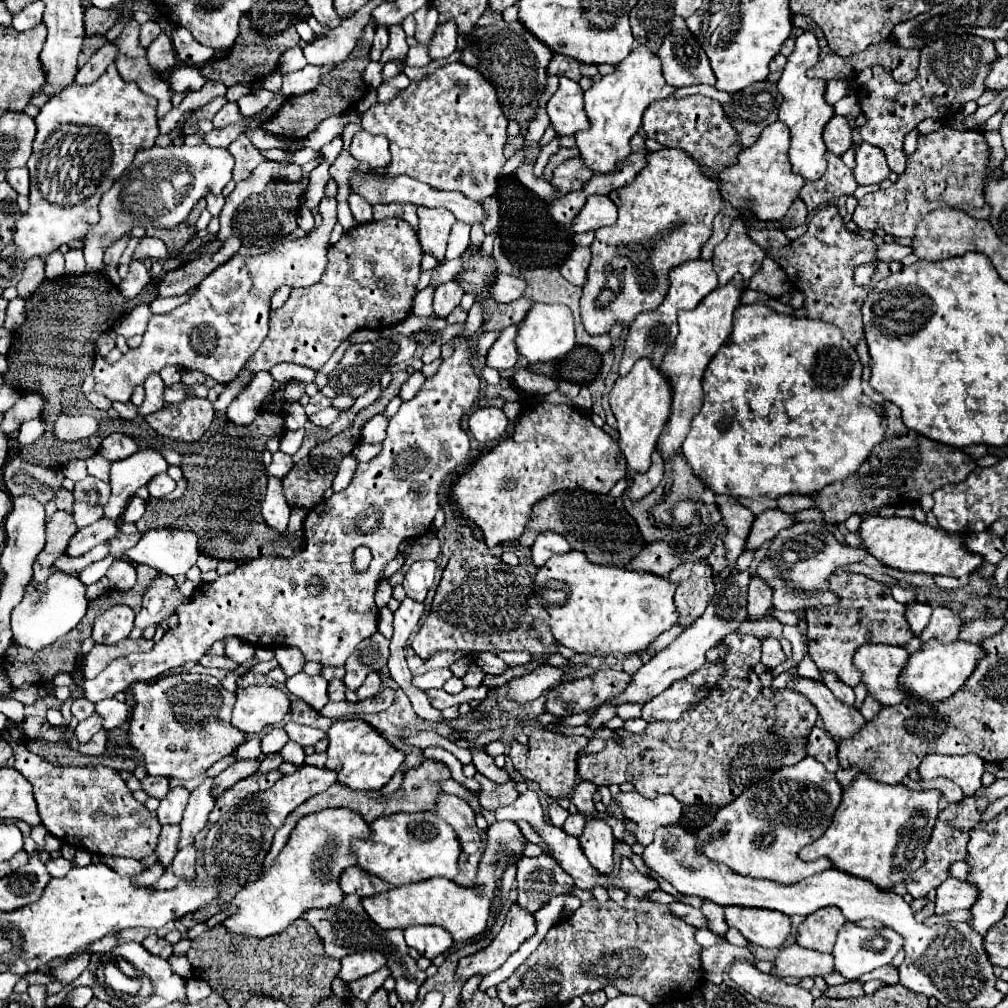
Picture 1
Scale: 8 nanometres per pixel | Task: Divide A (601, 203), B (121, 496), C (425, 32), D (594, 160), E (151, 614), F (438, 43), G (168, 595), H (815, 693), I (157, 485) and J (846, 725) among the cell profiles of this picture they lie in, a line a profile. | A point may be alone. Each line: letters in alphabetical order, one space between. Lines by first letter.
A
B
C
D
E G
F
H J
I

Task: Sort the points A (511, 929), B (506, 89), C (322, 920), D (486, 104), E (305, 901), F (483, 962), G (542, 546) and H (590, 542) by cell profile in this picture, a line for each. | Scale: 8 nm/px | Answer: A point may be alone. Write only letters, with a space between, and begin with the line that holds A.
A F
B
C
D
E
G
H

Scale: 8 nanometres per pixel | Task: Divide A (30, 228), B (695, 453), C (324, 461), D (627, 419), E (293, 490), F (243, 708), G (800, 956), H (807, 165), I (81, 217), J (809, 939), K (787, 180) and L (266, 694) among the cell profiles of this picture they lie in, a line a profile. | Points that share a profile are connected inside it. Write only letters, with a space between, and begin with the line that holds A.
A I
B
C E
D
F L
G
H
J
K

